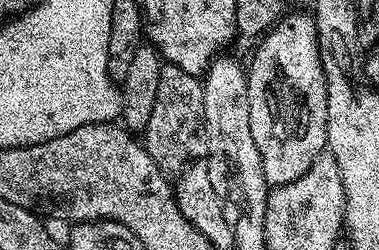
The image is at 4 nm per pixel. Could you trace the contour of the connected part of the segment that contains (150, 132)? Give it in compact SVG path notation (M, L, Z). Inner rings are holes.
M168 63L159 71L159 91L155 91L155 108L143 130L145 150L155 159L162 171L181 171L190 163L210 152L209 136L205 134L205 118L201 116L202 82L187 71ZM206 153L206 154L205 154Z

